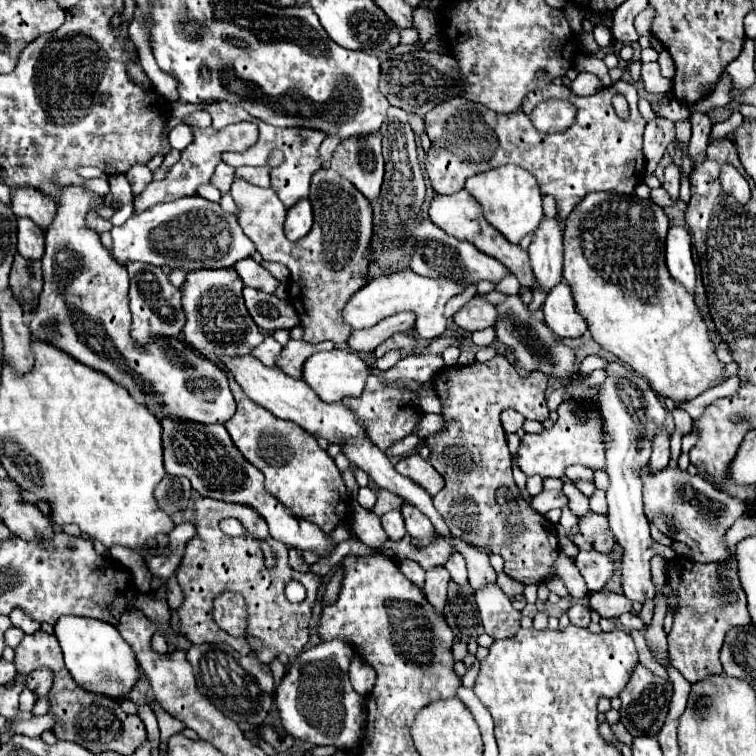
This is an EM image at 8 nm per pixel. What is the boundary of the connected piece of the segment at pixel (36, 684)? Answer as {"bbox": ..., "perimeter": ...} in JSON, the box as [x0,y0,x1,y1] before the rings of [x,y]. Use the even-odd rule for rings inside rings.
{"bbox":[26,667,52,699],"perimeter":[[[42,667],[42,669],[36,669],[36,671],[28,673],[28,677],[26,677],[26,687],[28,687],[38,699],[46,697],[48,691],[50,691],[50,687],[52,687],[52,671]]]}

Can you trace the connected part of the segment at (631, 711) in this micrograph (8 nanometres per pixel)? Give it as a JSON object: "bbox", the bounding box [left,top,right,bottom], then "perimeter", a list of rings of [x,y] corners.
{"bbox":[618,663,672,737],"perimeter":[[[638,663],[632,669],[632,673],[630,673],[630,681],[620,691],[618,697],[622,699],[622,707],[620,707],[620,721],[622,721],[622,725],[634,737],[640,737],[640,735],[654,737],[662,729],[664,719],[668,715],[668,705],[670,705],[670,699],[672,699],[672,685],[670,685],[670,681],[654,675],[652,671],[644,669],[644,665]]]}

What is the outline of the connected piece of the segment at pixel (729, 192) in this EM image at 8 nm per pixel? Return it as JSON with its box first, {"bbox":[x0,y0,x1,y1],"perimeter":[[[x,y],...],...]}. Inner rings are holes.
{"bbox":[720,165,750,205],"perimeter":[[[724,165],[720,171],[720,181],[722,181],[722,189],[726,197],[734,197],[740,205],[744,201],[748,201],[750,195],[750,187],[746,183],[746,179],[732,167],[732,165]]]}

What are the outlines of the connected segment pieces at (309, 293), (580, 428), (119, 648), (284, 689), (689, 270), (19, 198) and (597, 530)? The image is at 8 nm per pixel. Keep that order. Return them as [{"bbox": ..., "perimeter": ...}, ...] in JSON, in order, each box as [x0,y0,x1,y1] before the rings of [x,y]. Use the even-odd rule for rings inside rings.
[{"bbox":[230,167,374,345],"perimeter":[[[330,167],[318,169],[310,181],[310,201],[312,201],[312,209],[314,209],[312,233],[308,233],[298,243],[290,243],[284,235],[287,209],[272,189],[262,189],[262,187],[246,183],[242,179],[234,179],[230,193],[238,205],[240,227],[244,229],[246,237],[254,243],[256,251],[264,257],[264,261],[276,261],[290,269],[288,299],[300,317],[300,325],[304,327],[302,339],[308,343],[332,341],[334,345],[342,345],[346,341],[348,333],[352,333],[352,327],[340,319],[340,313],[342,313],[344,305],[350,301],[350,297],[356,295],[368,283],[368,249],[370,249],[372,227],[374,227],[372,203],[362,193],[358,193],[348,179],[340,177]]]},{"bbox":[514,401,604,477],"perimeter":[[[564,401],[558,407],[558,419],[550,429],[544,429],[538,435],[526,433],[520,439],[520,447],[514,455],[516,465],[522,473],[540,475],[540,477],[562,477],[568,465],[580,463],[592,469],[604,467],[604,443],[600,435],[600,415],[594,409],[586,409],[584,403]]]},{"bbox":[54,615,140,701],"perimeter":[[[64,615],[54,625],[54,635],[60,641],[60,647],[64,651],[64,663],[76,685],[90,693],[108,695],[120,701],[128,699],[128,693],[140,679],[138,661],[132,647],[122,639],[114,625],[90,617]]]},{"bbox":[276,641,366,749],"perimeter":[[[322,641],[318,647],[306,649],[296,657],[296,665],[290,665],[284,673],[280,685],[276,687],[276,707],[280,711],[282,727],[296,739],[308,741],[312,745],[334,745],[338,749],[354,749],[362,741],[366,711],[364,697],[358,695],[348,679],[348,665],[354,657],[354,649],[344,641]]]},{"bbox":[666,225,696,293],"perimeter":[[[672,225],[666,237],[666,265],[670,275],[694,293],[696,267],[692,259],[692,235],[682,225]]]},{"bbox":[12,187,56,229],"perimeter":[[[12,187],[12,211],[18,217],[28,217],[42,229],[46,229],[52,223],[52,217],[56,215],[56,201],[50,195],[40,193],[40,189],[32,187]]]},{"bbox":[572,511,616,555],"perimeter":[[[588,511],[586,515],[578,517],[578,533],[572,537],[572,541],[582,551],[600,551],[610,555],[616,537],[608,525],[606,515]]]}]

